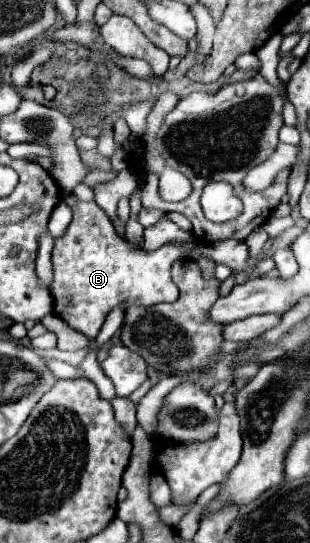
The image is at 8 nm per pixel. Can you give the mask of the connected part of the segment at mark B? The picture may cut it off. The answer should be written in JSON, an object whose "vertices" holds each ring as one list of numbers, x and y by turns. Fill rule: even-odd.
{"vertices":[[77,200,73,206,73,220,65,234,55,238,51,254,53,262,53,312,73,330,85,334,89,340,101,330,105,316,117,304,143,304,153,306,159,302,175,302,177,286,171,280,171,264,179,258,187,258,195,242,167,242,159,250,145,252,143,248,131,248,129,242,117,236,109,216,95,204]]}

